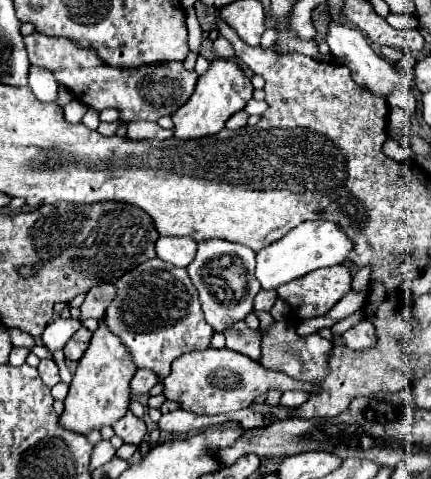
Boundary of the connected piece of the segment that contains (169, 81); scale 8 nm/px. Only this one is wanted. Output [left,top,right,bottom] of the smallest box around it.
[25,34,197,122]

